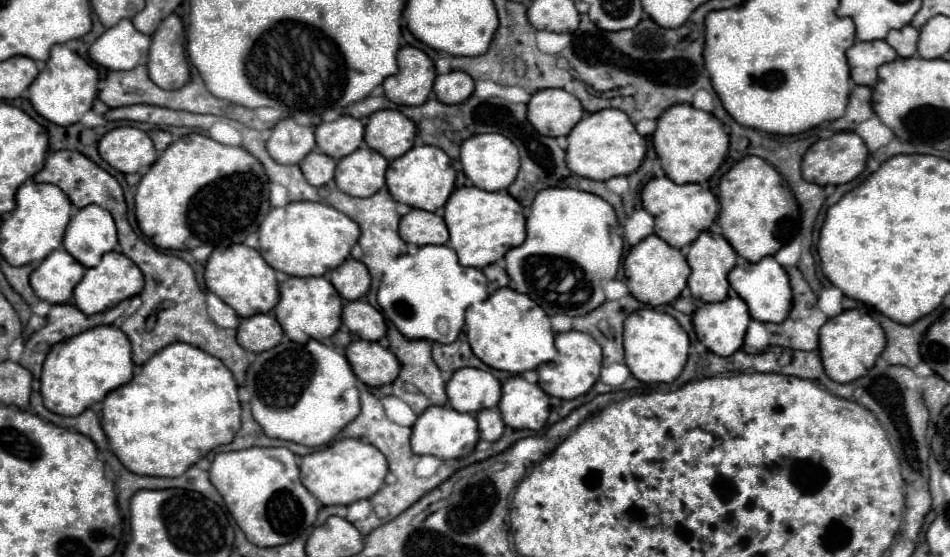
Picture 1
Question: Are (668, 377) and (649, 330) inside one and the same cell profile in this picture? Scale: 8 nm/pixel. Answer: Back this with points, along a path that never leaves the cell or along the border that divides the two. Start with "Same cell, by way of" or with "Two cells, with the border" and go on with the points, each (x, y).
Same cell, by way of (664, 353), (651, 346)

